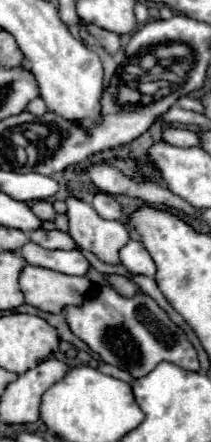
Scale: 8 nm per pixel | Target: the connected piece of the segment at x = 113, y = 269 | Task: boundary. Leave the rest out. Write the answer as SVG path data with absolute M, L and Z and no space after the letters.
M81 247L77 248L88 259L90 265L101 273L118 274L130 277L130 273L122 265L108 265L101 262L93 253L84 251Z

